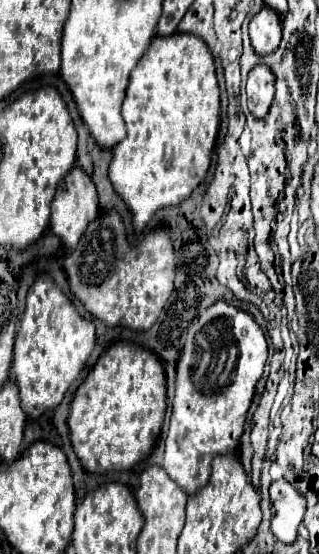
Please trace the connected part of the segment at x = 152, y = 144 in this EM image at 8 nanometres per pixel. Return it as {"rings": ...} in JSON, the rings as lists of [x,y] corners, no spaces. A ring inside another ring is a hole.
{"rings":[[[181,32],[171,36],[155,36],[131,72],[123,102],[123,120],[127,124],[127,136],[113,150],[109,176],[119,196],[133,212],[135,230],[141,232],[159,208],[185,200],[209,170],[211,152],[219,130],[219,86],[213,56],[207,44],[199,36],[185,36]]]}

